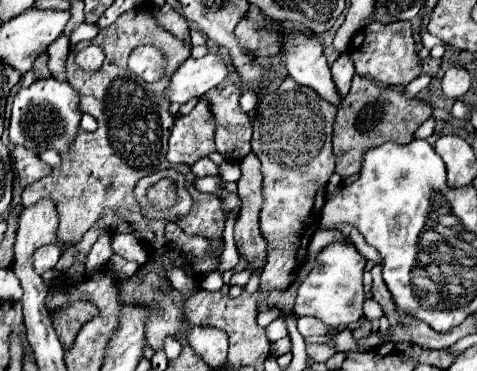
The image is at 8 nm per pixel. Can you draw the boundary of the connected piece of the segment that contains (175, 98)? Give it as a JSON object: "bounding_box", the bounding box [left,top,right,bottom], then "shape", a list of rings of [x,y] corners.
{"bounding_box":[166,54,228,104],"shape":[[[206,54],[204,58],[188,58],[170,78],[166,98],[176,104],[186,104],[190,98],[200,98],[208,90],[220,86],[228,78],[224,58],[218,54]]]}

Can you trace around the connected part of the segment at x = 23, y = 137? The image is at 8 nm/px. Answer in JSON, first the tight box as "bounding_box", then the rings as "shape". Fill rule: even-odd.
{"bounding_box":[10,80,80,156],"shape":[[[36,80],[32,86],[22,88],[12,104],[10,118],[10,142],[34,150],[38,156],[44,150],[56,150],[58,154],[70,150],[78,130],[80,130],[80,94],[60,80]]]}

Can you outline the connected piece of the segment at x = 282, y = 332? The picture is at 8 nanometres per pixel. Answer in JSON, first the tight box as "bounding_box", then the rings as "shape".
{"bounding_box":[266,318,288,342],"shape":[[[276,318],[270,326],[266,326],[266,336],[268,336],[270,342],[276,342],[276,340],[288,336],[288,330],[286,330],[284,320],[282,320],[282,318]]]}

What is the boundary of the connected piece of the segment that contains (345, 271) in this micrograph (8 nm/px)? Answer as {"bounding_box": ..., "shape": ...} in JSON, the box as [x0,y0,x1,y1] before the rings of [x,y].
{"bounding_box":[294,242,366,328],"shape":[[[332,242],[326,248],[322,248],[320,254],[316,256],[316,264],[312,266],[310,274],[298,286],[294,314],[314,316],[330,328],[344,328],[352,322],[358,322],[362,318],[362,304],[364,304],[364,286],[362,286],[364,266],[366,260],[358,254],[354,244],[350,242]]]}

